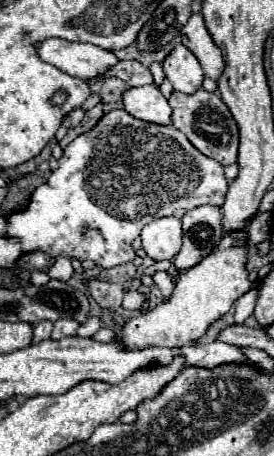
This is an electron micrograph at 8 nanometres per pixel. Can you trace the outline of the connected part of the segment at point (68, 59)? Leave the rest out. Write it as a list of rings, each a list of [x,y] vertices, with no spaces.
[[[46,39],[36,45],[36,51],[46,63],[84,81],[104,75],[120,61],[114,51],[90,43],[70,43],[64,39]]]

